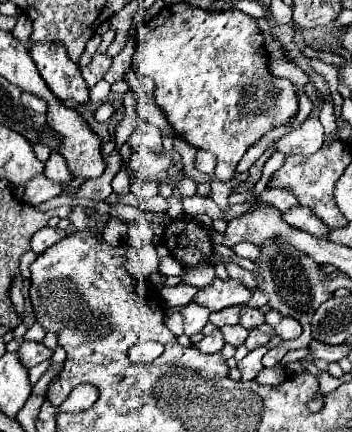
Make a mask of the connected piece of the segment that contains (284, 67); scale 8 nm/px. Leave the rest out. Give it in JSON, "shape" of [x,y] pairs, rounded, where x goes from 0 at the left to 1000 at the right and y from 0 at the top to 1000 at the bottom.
{"shape":[[[773,134],[767,148],[761,148],[761,162],[767,162],[767,171],[778,171],[790,181],[818,181],[824,190],[835,190],[852,204],[864,204],[881,190],[875,176],[852,162],[852,153],[841,144],[807,144],[807,139]]]}

